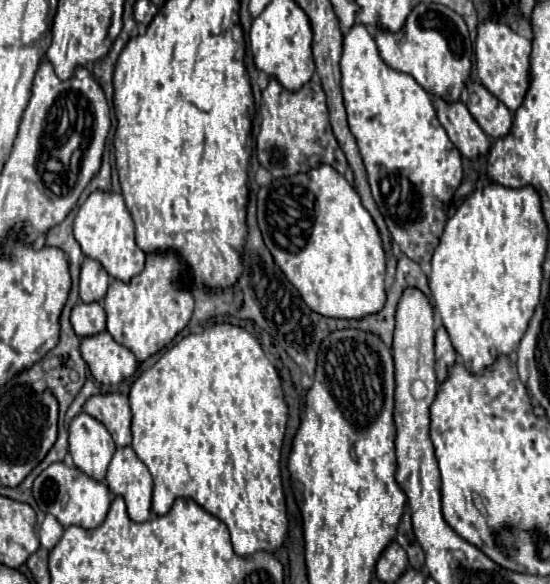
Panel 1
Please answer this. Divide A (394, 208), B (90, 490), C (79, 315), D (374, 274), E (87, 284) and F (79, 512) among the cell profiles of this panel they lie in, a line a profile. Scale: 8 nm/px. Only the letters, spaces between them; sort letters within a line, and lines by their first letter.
A
B F
C
D
E

